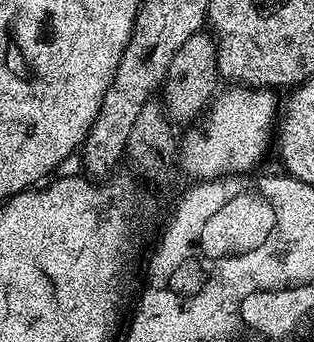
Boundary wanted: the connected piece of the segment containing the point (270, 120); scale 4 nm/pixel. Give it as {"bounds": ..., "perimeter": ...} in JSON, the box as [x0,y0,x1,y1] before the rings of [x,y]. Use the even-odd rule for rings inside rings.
{"bounds":[181,85,277,179],"perimeter":[[[231,85],[228,88],[228,91],[220,90],[212,98],[202,116],[203,123],[188,126],[184,130],[188,131],[181,135],[183,167],[195,179],[239,175],[242,171],[254,172],[255,163],[262,161],[270,143],[272,146],[273,128],[277,123],[276,92],[246,85]]]}

